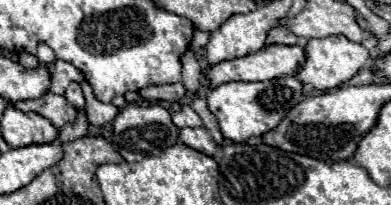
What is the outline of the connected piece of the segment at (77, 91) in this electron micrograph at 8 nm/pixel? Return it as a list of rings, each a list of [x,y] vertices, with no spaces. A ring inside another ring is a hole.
[[[70,82],[70,86],[66,88],[66,98],[72,106],[84,110],[84,96],[82,96],[82,88],[78,82]]]

